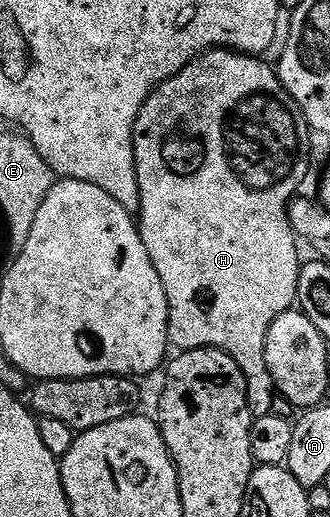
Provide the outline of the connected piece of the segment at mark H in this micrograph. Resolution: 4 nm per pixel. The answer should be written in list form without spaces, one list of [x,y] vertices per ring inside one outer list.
[[[221,47],[207,49],[175,77],[169,77],[157,86],[144,103],[134,128],[134,162],[136,179],[140,183],[140,207],[136,214],[136,224],[144,247],[152,259],[152,267],[156,267],[160,283],[164,283],[164,295],[168,299],[170,312],[170,345],[178,351],[219,349],[236,359],[236,367],[240,367],[246,380],[248,403],[255,418],[268,417],[275,412],[276,390],[266,362],[266,336],[272,323],[280,315],[293,310],[298,300],[300,241],[290,222],[290,203],[299,196],[298,188],[305,183],[306,176],[310,173],[310,137],[312,138],[312,130],[306,116],[300,111],[296,99],[292,99],[292,95],[288,95],[282,86],[277,68],[261,56],[236,53],[233,49]]]

